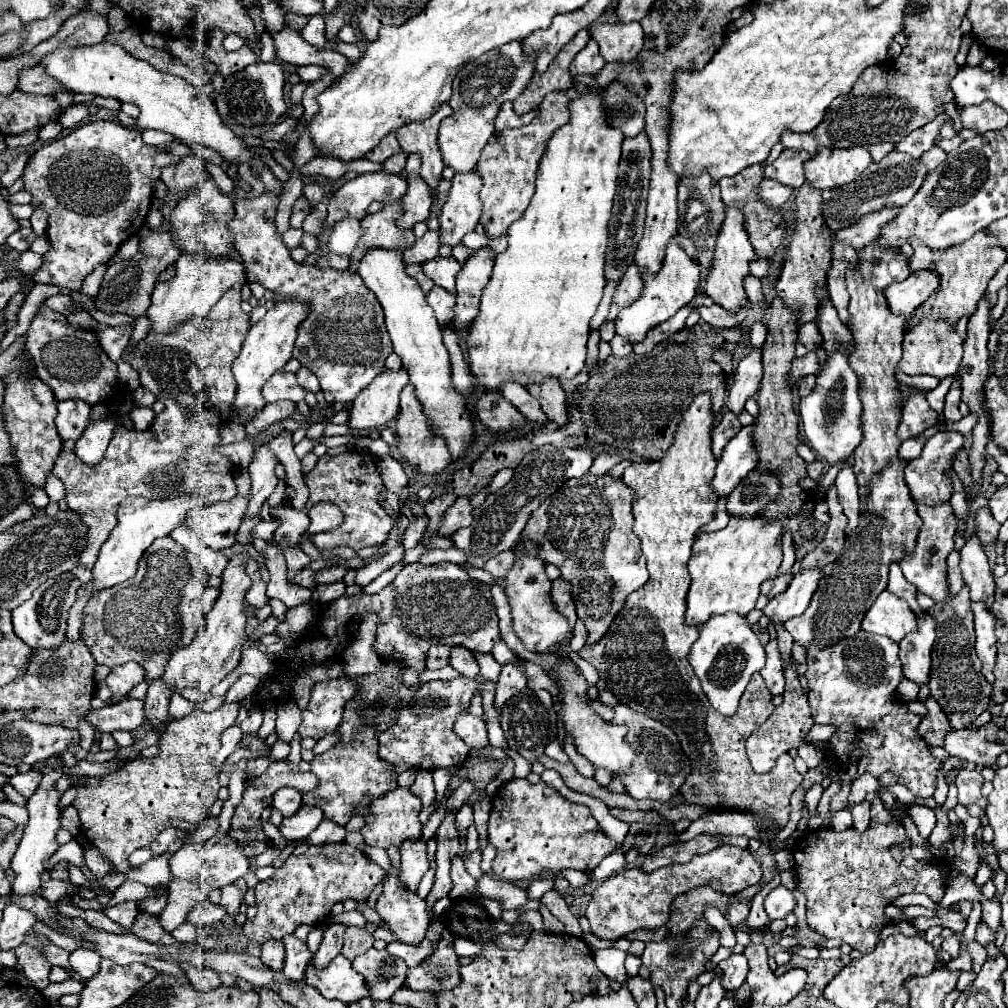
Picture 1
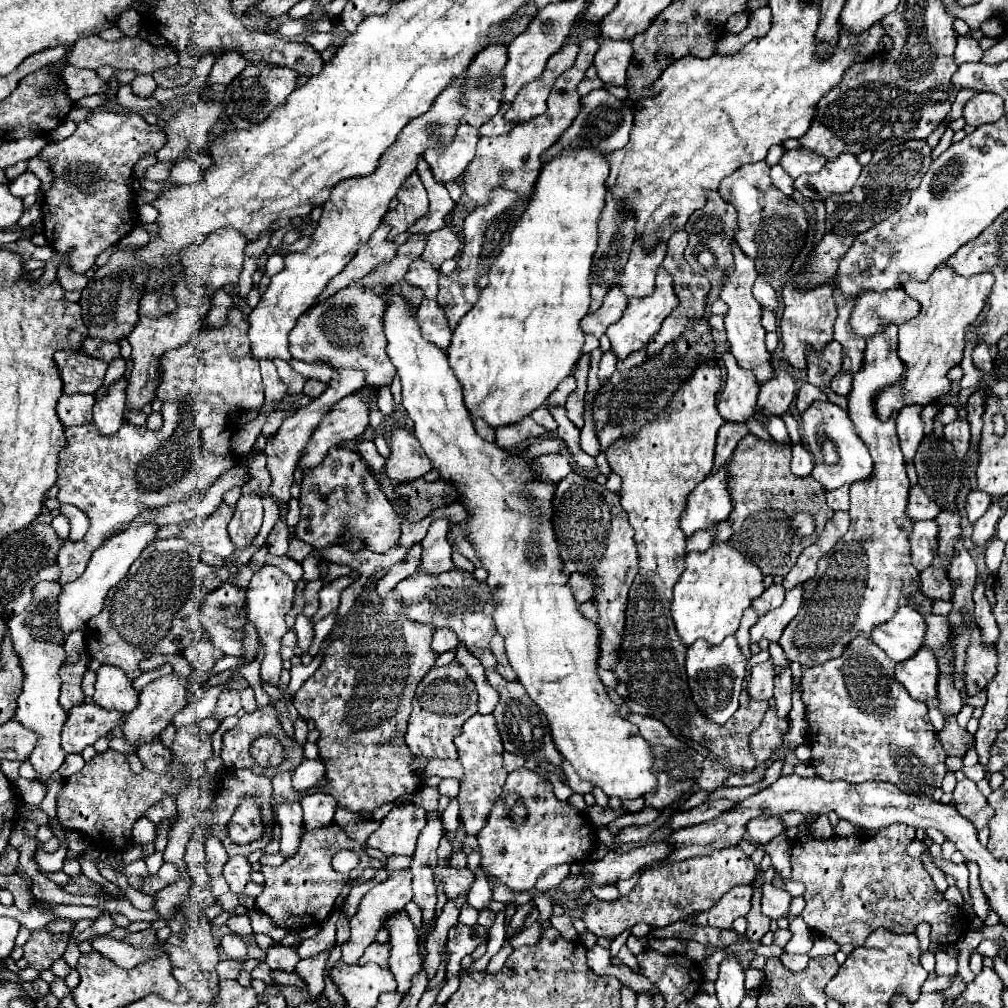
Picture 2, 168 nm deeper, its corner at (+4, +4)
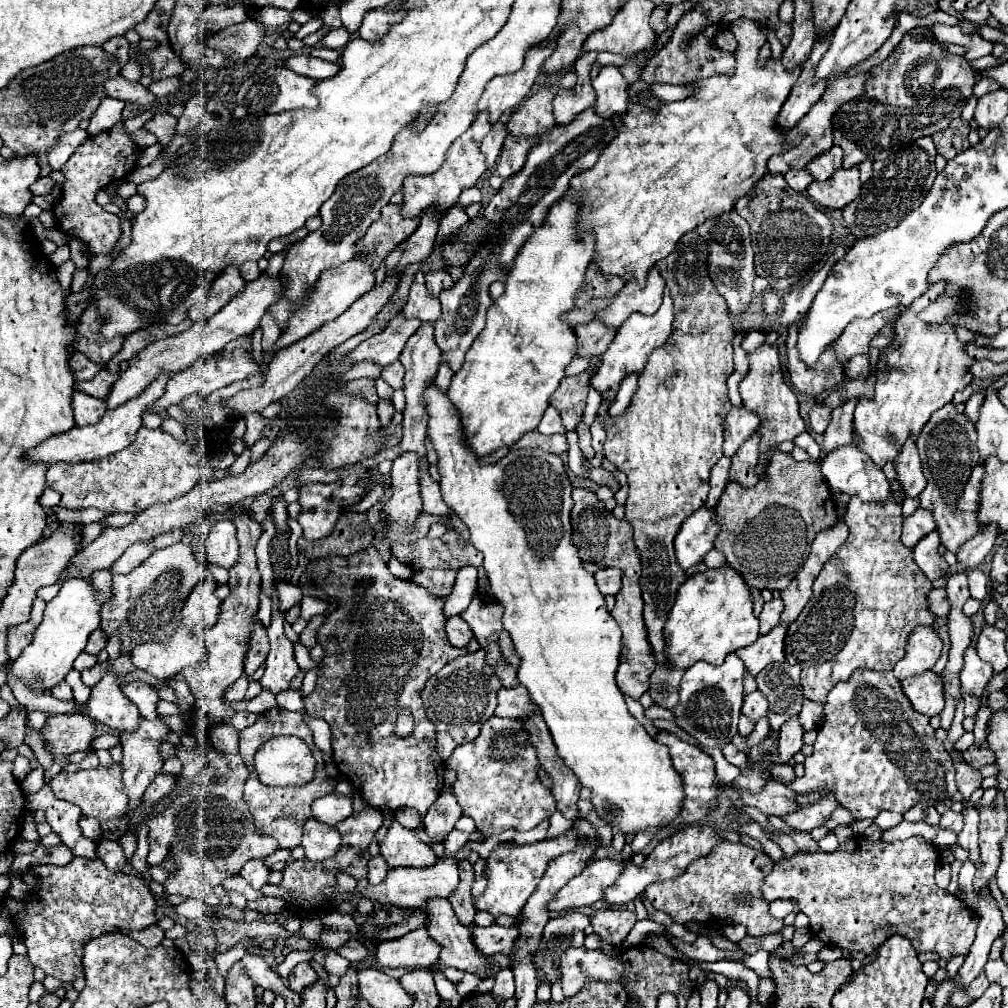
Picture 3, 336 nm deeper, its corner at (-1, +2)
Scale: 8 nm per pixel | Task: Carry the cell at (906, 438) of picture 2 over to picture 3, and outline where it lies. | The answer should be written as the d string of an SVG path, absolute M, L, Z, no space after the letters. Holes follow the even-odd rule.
M907 438L907 442L903 444L895 460L895 470L907 496L917 496L923 492L925 476L921 472L921 458L919 458L919 450L913 438Z

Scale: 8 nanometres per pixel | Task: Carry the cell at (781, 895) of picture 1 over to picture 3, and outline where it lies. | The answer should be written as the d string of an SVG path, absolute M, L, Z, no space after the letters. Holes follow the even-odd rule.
M775 900L775 902L769 904L769 912L771 912L771 916L775 916L775 918L785 918L791 910L793 910L791 900Z

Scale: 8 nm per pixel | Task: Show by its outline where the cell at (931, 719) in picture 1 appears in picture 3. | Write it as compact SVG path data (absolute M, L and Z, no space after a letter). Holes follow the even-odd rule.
M985 742L981 746L979 744L969 746L963 754L965 754L965 762L971 764L973 768L979 768L983 764L993 764L995 762L995 756L993 756L993 752L989 750L989 746Z

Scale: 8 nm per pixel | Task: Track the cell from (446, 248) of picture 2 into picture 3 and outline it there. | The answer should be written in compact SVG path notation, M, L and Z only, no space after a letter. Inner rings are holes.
M429 268L429 272L425 272L425 280L427 280L427 288L433 296L437 296L443 288L451 288L451 276L447 272L447 268Z

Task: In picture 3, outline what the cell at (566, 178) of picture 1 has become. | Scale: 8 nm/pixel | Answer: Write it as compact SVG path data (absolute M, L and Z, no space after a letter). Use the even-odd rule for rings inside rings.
M563 198L555 202L545 216L543 226L539 226L523 244L507 272L505 292L489 306L485 328L473 340L465 354L465 362L459 372L453 374L449 386L449 398L457 406L463 422L463 430L469 446L477 456L487 456L499 446L511 446L513 440L523 436L523 432L535 430L549 406L551 394L557 390L561 378L565 376L567 364L575 358L577 336L573 328L561 320L561 314L575 306L577 292L583 286L589 262L595 256L595 232L581 230L583 204L573 198Z

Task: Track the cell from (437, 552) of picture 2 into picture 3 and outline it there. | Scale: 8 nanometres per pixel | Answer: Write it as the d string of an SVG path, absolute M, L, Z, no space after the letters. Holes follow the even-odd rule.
M421 568L417 574L413 574L413 582L419 586L425 586L429 592L433 592L435 596L445 598L449 594L449 590L453 588L457 570L453 568Z

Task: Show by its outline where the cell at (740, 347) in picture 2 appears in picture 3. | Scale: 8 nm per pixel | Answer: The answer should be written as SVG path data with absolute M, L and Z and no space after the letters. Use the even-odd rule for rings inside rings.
M763 342L755 352L747 354L747 360L749 360L749 372L741 380L739 392L741 392L741 398L743 398L743 406L747 410L753 410L761 418L763 444L761 444L761 458L759 460L761 460L761 464L765 464L763 452L769 450L769 448L775 450L775 446L779 442L793 440L795 436L805 432L805 422L803 422L803 418L799 414L799 402L797 402L791 386L785 384L777 348L767 344L767 342Z

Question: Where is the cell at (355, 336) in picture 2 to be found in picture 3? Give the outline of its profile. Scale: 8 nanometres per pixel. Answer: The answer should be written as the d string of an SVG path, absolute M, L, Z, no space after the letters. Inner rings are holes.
M393 362L393 364L389 364L385 370L383 370L383 374L381 374L381 378L393 388L393 390L397 390L397 388L403 388L403 366L399 364L399 362Z

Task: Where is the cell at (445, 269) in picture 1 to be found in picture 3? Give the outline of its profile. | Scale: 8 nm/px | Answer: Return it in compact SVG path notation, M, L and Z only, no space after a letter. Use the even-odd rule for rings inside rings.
M423 272L415 274L411 292L409 292L409 302L403 308L403 314L407 318L419 318L423 322L435 322L441 316L441 302L429 294L425 288L425 278Z

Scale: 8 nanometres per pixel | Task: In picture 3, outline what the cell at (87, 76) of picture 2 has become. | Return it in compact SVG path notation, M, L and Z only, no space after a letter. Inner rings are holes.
M121 74L117 78L105 80L103 90L107 96L113 96L113 98L125 100L125 102L137 102L143 106L151 106L155 102L155 96L147 88L143 88L139 82L125 80Z

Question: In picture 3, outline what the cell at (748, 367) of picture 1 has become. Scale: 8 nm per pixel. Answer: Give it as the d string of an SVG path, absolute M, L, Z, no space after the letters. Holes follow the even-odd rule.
M733 406L725 418L725 444L723 444L725 456L735 456L743 440L747 440L747 436L751 436L751 432L755 432L757 426L759 426L757 414L753 414L745 406Z

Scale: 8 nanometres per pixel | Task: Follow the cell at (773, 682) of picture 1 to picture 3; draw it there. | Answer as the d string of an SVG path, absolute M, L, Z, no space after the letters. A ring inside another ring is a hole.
M755 690L749 696L745 696L745 704L743 704L743 714L747 714L749 718L757 720L761 716L765 716L769 712L769 704L767 698L763 696L763 692Z

